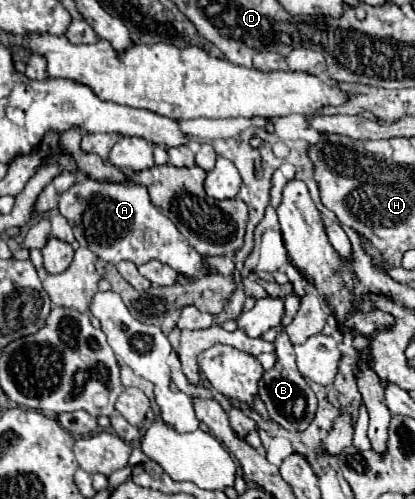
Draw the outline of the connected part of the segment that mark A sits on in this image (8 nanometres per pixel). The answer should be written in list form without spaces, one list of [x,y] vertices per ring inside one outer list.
[[[86,177],[62,193],[58,209],[74,227],[76,241],[112,265],[118,265],[122,259],[134,265],[158,259],[192,279],[200,279],[208,273],[202,267],[202,255],[186,243],[174,223],[150,203],[146,189],[136,183],[98,183]]]

